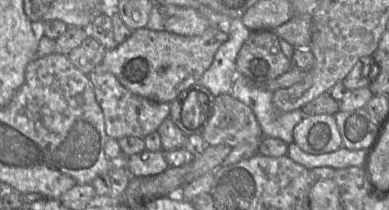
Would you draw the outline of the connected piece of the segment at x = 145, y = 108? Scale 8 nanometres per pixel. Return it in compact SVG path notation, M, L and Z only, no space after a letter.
M103 64L97 65L88 78L103 111L105 130L109 138L119 140L132 136L144 139L150 133L158 131L160 124L170 116L170 103L153 102L132 93Z

